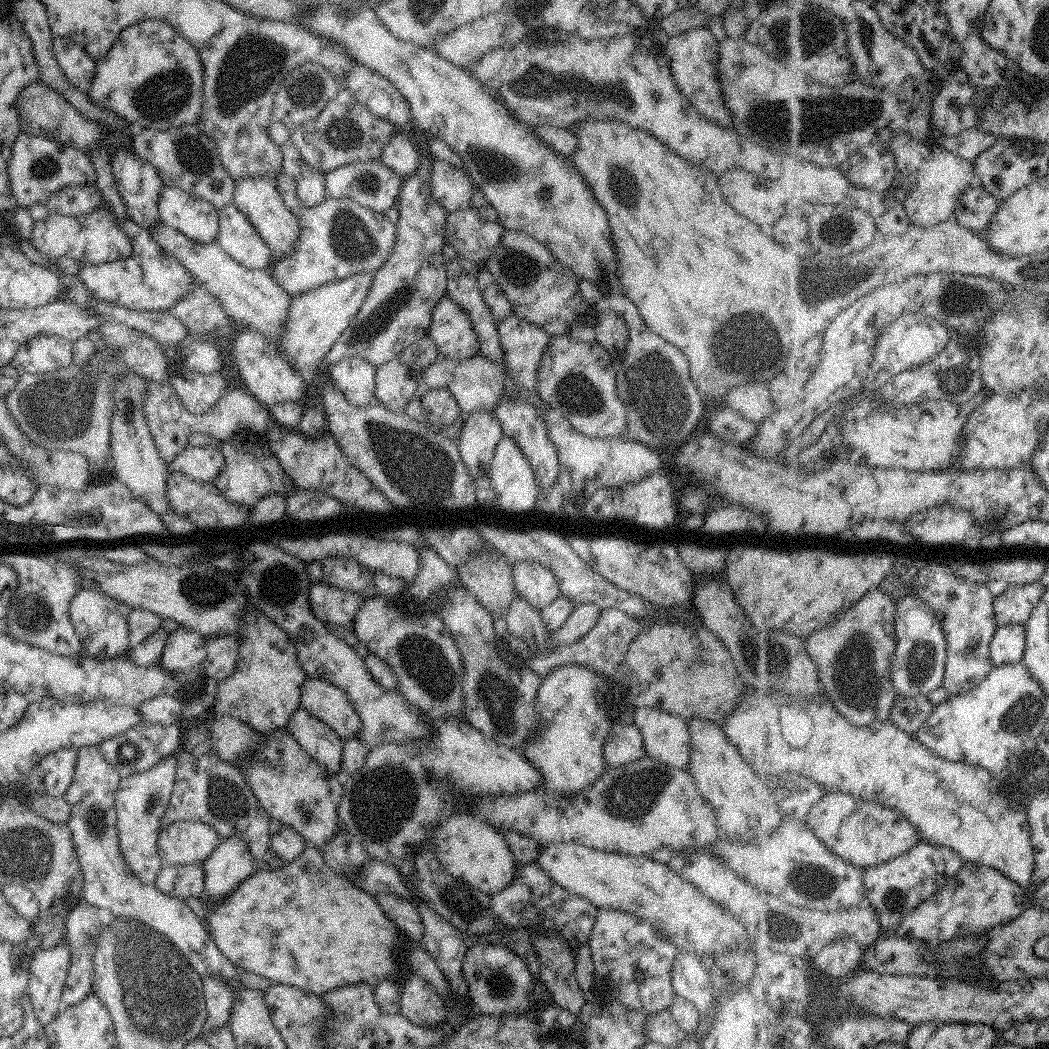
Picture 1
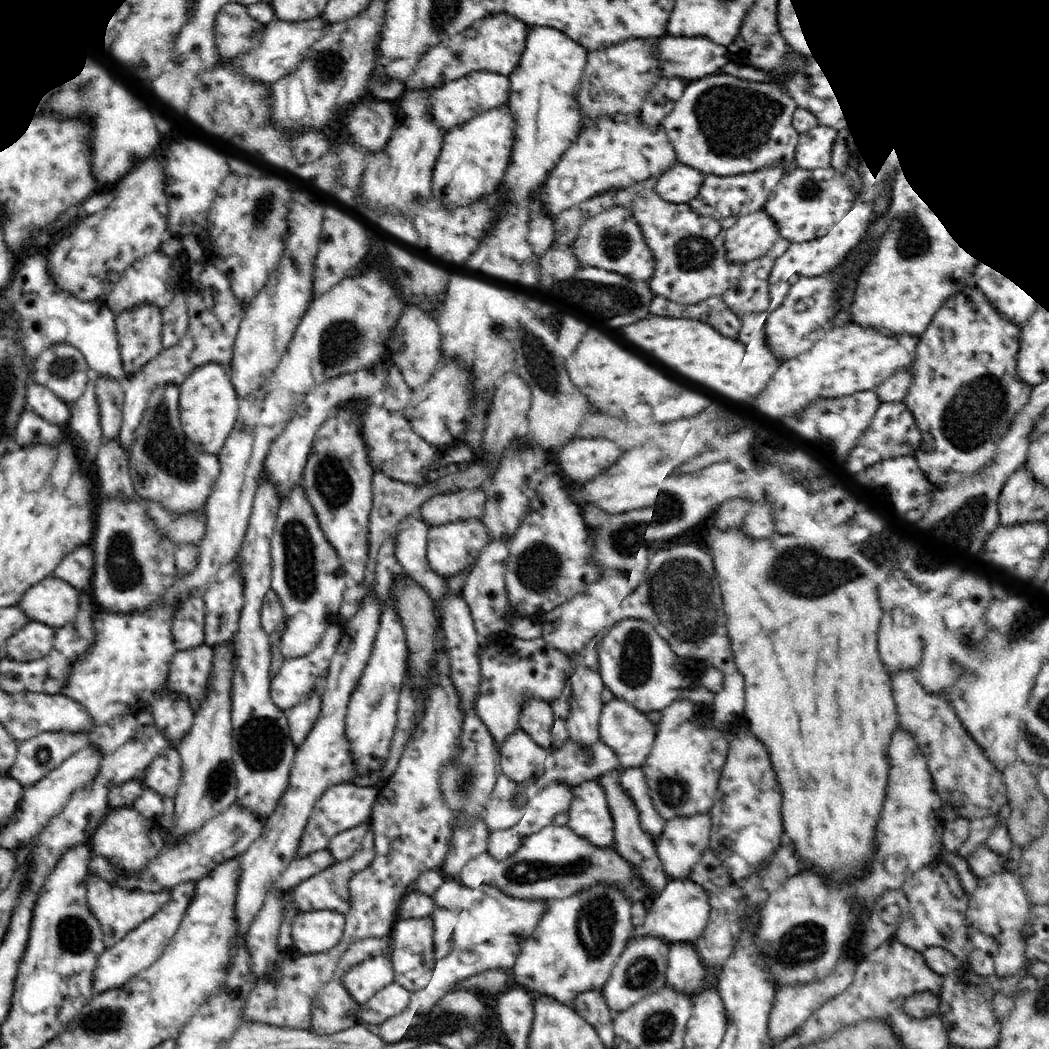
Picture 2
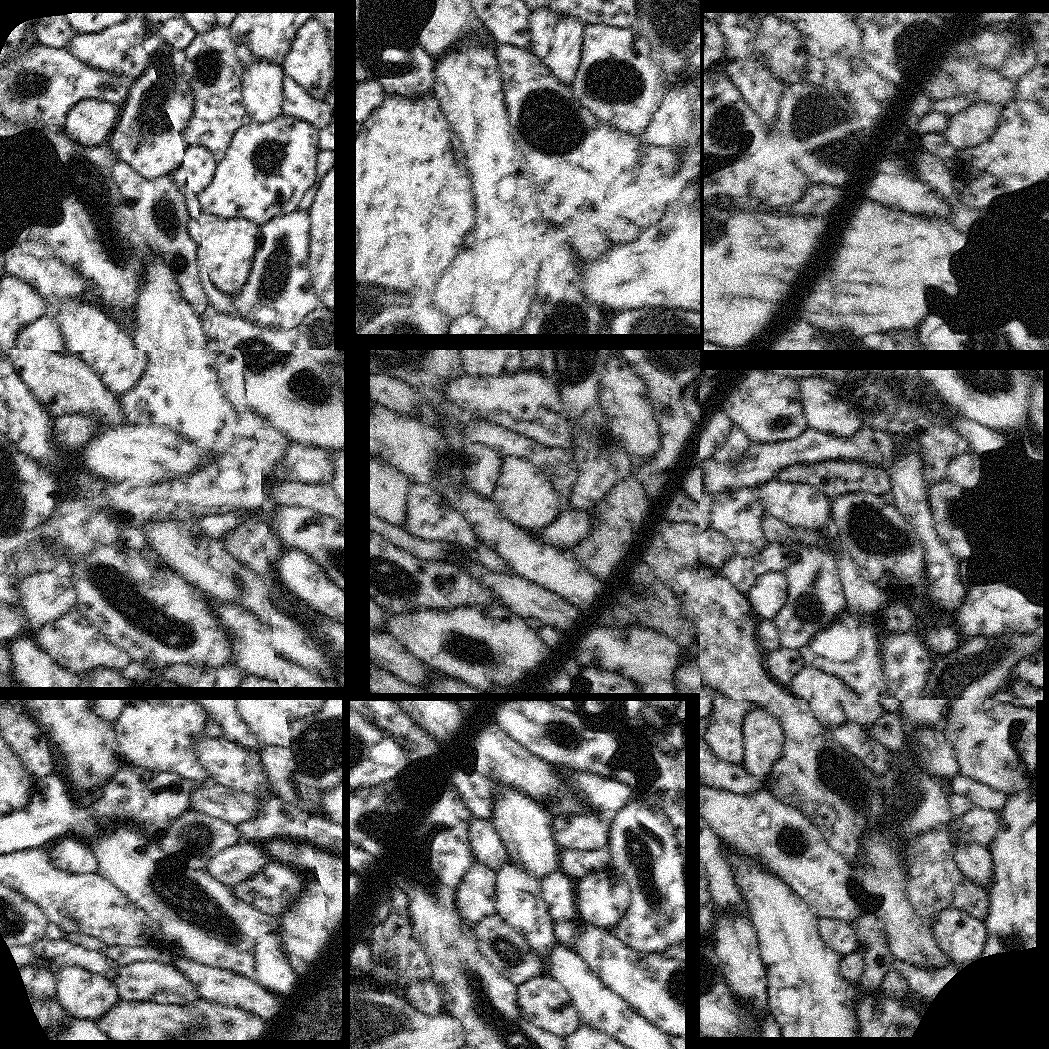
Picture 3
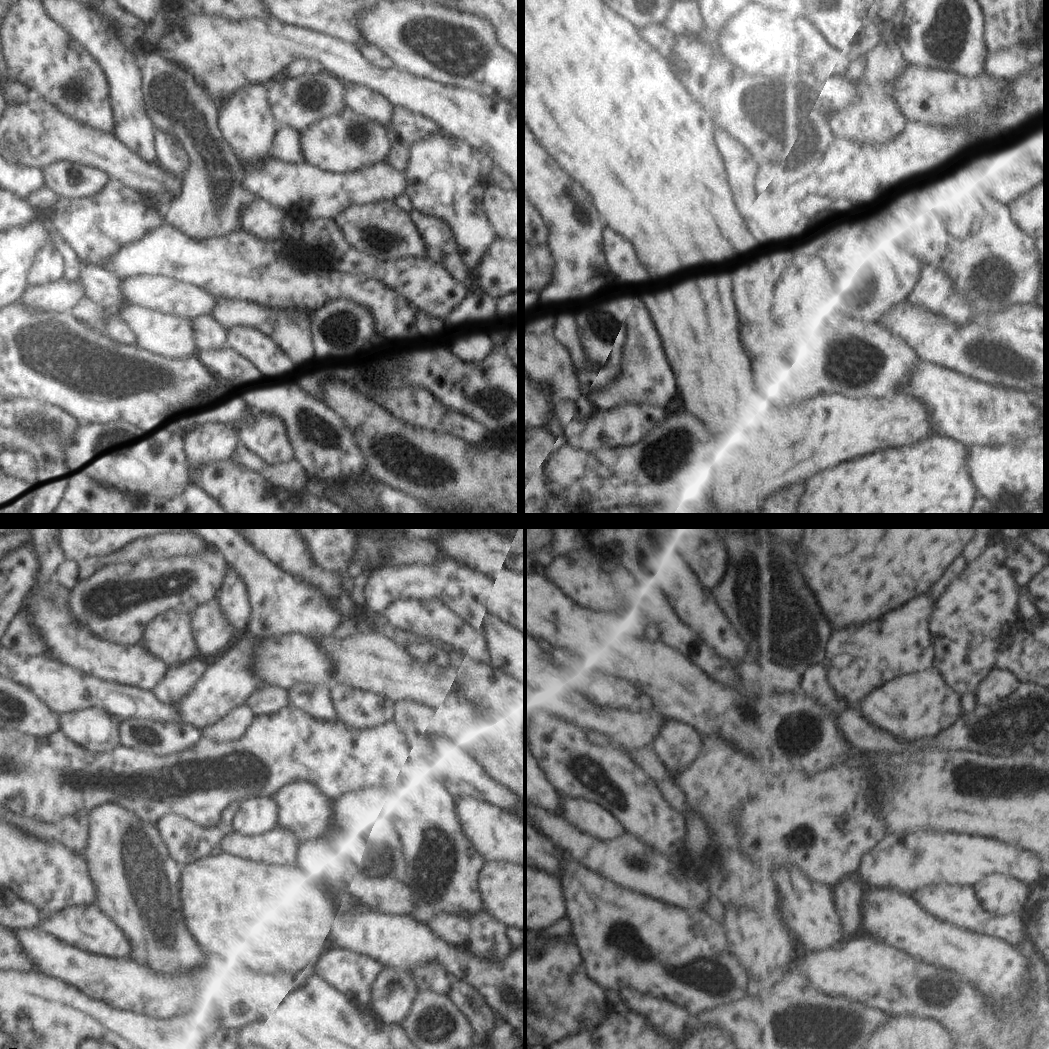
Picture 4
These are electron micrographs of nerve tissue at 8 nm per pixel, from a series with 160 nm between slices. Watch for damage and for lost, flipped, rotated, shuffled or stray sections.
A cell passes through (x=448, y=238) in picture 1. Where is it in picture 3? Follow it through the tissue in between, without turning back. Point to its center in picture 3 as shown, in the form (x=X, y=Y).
(x=826, y=411)

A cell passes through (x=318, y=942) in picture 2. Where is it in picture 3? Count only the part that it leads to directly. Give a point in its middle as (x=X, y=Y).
(x=763, y=739)

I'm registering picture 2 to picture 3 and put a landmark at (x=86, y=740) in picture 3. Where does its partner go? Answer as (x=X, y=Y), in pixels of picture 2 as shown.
(x=123, y=227)

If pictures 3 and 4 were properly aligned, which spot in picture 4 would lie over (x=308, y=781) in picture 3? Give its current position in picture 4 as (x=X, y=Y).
(x=409, y=909)

